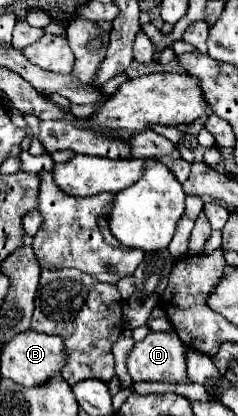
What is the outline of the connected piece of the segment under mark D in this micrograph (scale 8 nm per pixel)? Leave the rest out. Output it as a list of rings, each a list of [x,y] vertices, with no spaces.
[[[149,332],[141,342],[135,342],[125,364],[133,382],[185,382],[187,346],[175,332]]]

